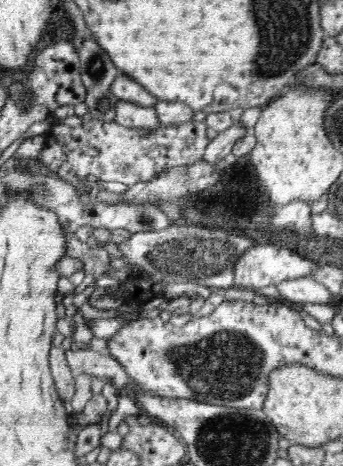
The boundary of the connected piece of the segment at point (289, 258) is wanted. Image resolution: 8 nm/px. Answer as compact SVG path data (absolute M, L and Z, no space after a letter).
M256 244L238 258L233 272L233 286L252 290L264 288L264 286L278 286L281 282L310 278L313 272L319 269L319 266L314 261L300 256L298 252L284 248L281 244L277 246L274 244Z

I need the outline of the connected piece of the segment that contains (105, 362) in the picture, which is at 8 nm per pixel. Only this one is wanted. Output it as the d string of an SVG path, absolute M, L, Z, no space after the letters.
M79 348L64 353L74 375L88 374L92 378L107 378L115 389L123 388L128 384L129 376L124 367L107 351Z

